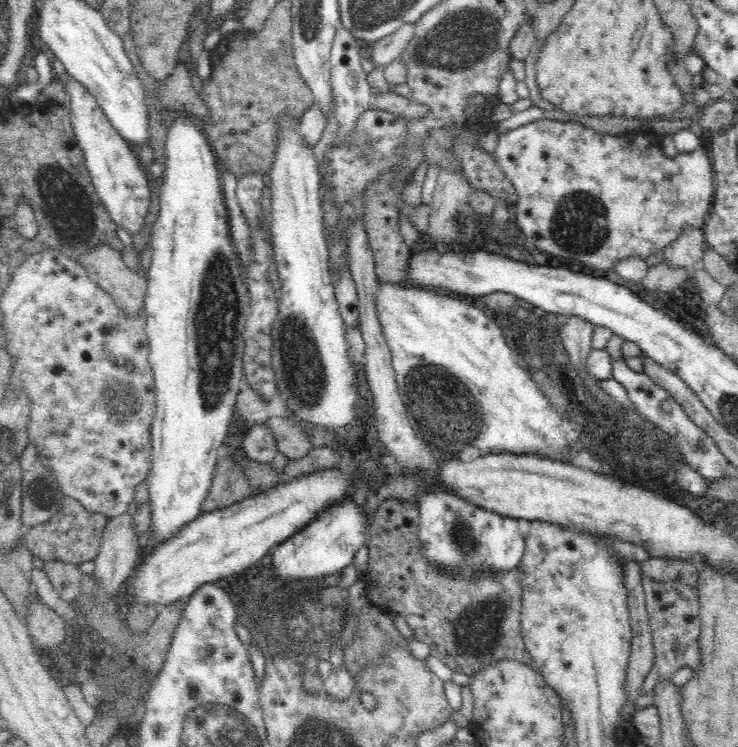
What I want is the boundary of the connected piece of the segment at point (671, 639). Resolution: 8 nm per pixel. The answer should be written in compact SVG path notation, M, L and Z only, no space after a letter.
M642 574L642 584L655 652L654 665L642 682L642 690L640 690L640 694L645 694L653 690L656 682L671 680L680 668L690 667L693 672L696 672L696 668L700 668L701 621L699 595L695 587L688 584L674 584L665 580L654 582L645 574Z

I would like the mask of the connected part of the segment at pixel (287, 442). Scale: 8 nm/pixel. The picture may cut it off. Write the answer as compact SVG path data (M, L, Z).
M271 417L264 422L272 435L276 437L276 449L286 455L288 460L302 458L313 449L310 441L311 435L304 432L298 423L294 423L289 417L274 418Z

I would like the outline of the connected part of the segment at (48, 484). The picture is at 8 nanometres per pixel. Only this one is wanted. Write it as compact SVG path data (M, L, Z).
M32 442L20 457L23 472L21 520L29 527L48 522L60 510L65 496L58 481L50 473L50 467L46 467L40 457Z

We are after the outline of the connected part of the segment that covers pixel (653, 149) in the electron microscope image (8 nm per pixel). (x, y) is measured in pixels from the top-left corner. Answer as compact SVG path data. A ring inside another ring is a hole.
M542 119L500 135L492 154L518 193L515 222L530 243L540 252L578 260L602 274L614 270L628 256L646 258L660 252L688 226L702 229L715 194L708 152L700 146L694 152L670 158L662 153L658 136L652 131L612 136L578 122Z

